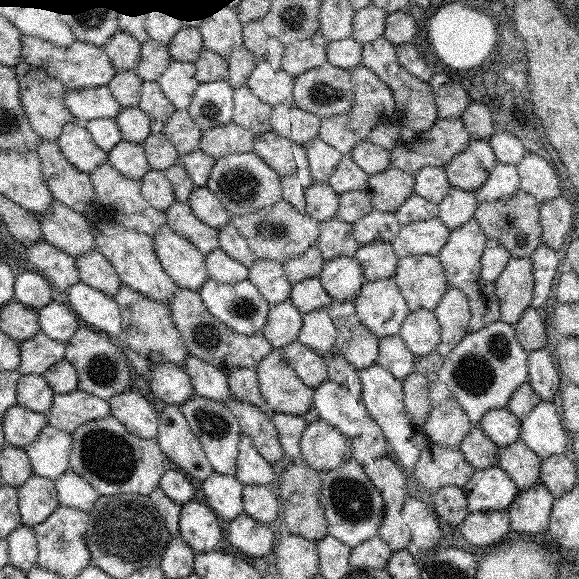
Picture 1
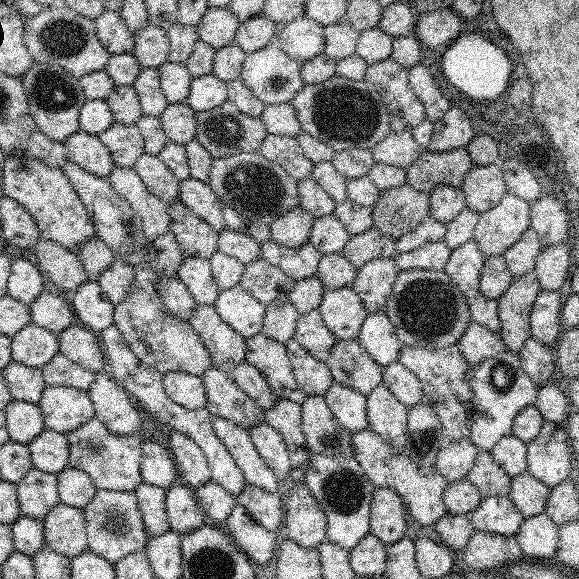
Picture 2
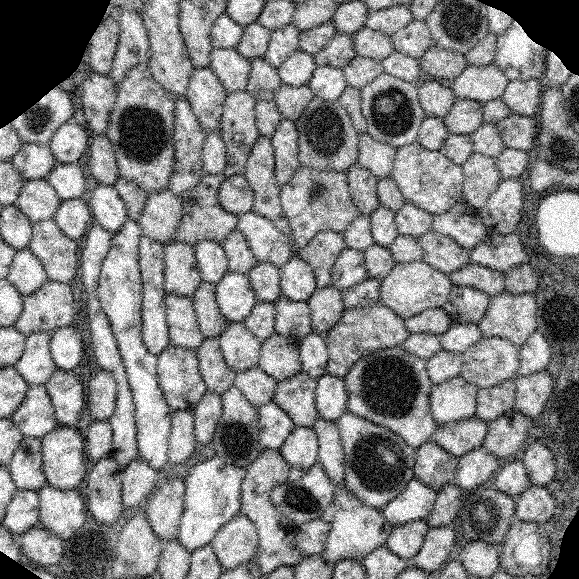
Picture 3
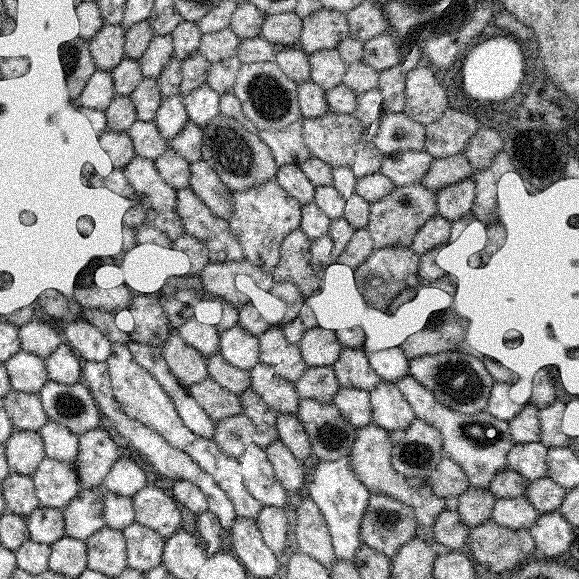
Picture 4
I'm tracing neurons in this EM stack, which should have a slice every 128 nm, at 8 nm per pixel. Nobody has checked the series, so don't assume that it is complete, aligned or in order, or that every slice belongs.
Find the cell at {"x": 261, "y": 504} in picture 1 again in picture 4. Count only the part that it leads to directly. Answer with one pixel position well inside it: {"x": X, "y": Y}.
{"x": 273, "y": 521}

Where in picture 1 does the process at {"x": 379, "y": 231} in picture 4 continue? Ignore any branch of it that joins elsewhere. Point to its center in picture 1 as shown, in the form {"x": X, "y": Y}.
{"x": 389, "y": 189}

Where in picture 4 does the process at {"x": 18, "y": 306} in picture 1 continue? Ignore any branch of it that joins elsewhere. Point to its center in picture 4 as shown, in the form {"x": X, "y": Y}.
{"x": 2, "y": 343}

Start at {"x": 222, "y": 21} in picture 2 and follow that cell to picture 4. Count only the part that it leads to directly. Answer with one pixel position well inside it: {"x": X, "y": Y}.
{"x": 216, "y": 47}

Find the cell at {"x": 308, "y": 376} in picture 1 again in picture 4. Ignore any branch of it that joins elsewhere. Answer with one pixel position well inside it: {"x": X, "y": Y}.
{"x": 320, "y": 384}

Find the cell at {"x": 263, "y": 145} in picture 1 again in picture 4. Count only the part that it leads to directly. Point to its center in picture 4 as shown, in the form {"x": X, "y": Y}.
{"x": 293, "y": 179}

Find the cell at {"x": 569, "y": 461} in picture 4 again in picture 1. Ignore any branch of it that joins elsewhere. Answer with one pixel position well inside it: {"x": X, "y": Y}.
{"x": 539, "y": 430}

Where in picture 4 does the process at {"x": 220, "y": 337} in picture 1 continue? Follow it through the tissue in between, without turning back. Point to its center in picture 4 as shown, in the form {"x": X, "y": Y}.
{"x": 236, "y": 380}

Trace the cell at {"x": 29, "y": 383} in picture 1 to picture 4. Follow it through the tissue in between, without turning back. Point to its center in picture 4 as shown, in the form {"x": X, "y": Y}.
{"x": 28, "y": 411}

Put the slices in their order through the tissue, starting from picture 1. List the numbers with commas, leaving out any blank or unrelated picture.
1, 2, 3, 4

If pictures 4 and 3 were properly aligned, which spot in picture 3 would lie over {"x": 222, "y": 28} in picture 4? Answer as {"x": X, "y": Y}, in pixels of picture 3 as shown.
{"x": 386, "y": 35}

